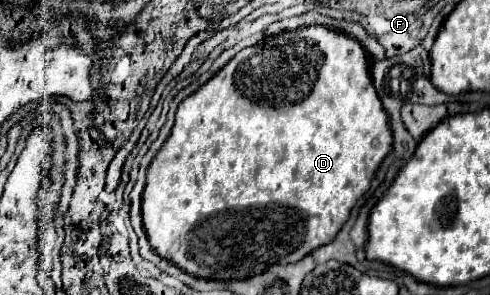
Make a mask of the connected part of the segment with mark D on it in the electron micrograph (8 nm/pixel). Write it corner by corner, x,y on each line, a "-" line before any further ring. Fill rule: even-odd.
303,27
297,31
279,33
263,43
239,51
217,75
213,75
203,87
199,87
179,105
173,131
147,169
147,183
141,195
141,219
145,233
157,255
199,279
247,279
265,273
277,263
297,263
313,249
335,239
355,201
369,189
377,167
391,151
391,143
393,137
389,131
389,119
381,107
381,101
377,99
369,75
367,55
357,39
339,31
329,31
327,27

